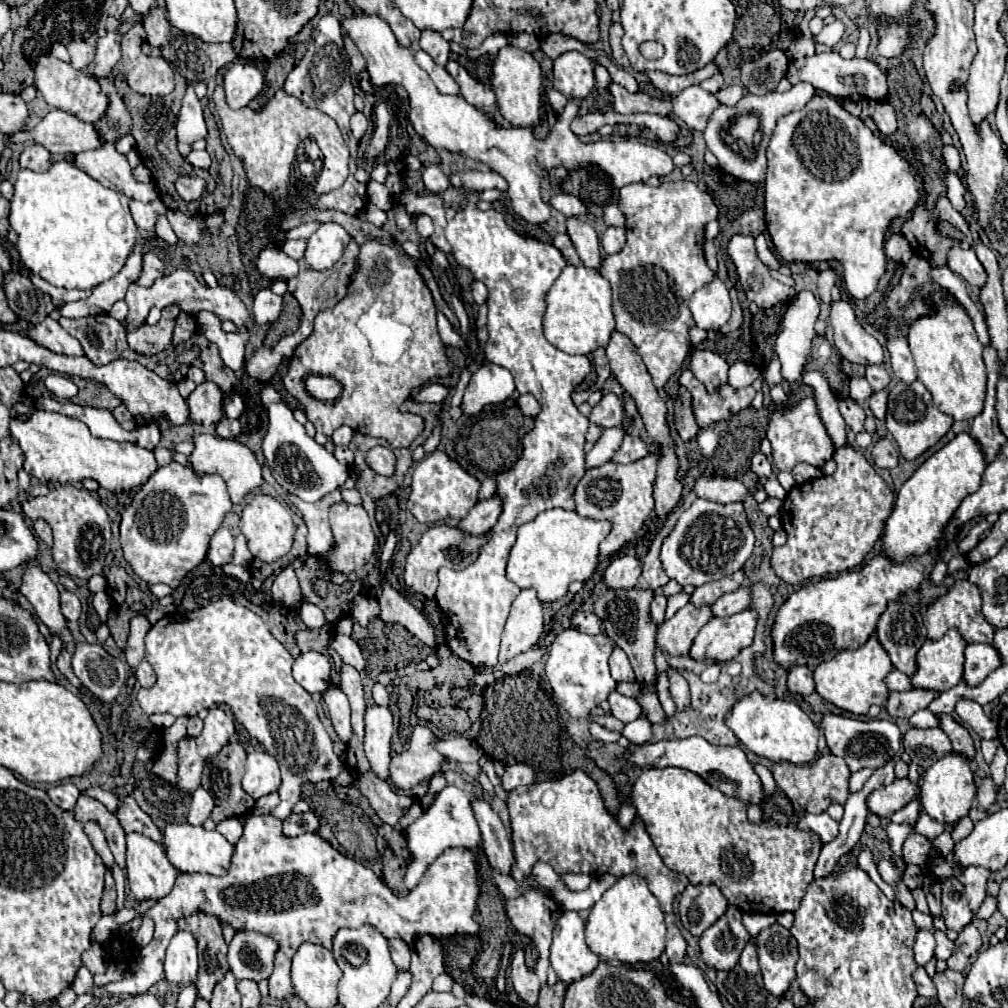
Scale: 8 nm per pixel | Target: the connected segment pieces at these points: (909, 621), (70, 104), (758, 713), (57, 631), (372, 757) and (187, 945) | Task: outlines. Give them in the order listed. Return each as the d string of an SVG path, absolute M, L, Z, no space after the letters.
M887 602L881 614L875 636L891 658L893 668L911 676L915 672L915 654L925 640L927 630L921 612L907 602Z
M53 54L39 58L35 66L35 86L49 106L69 112L83 122L97 122L103 116L103 110L107 110L107 96L99 90L99 84L93 78L87 78L83 72L75 70L71 64L57 60Z
M759 692L749 694L747 698L739 700L729 718L727 726L735 732L735 736L741 740L741 744L755 752L757 756L769 758L771 762L791 762L791 764L805 764L817 758L817 738L819 728L813 724L813 720L793 702L777 700L777 698L765 698Z
M29 564L23 574L19 592L31 602L37 618L49 628L51 636L59 636L63 644L73 642L73 634L59 608L59 588L35 564Z
M385 706L365 708L365 754L379 778L387 780L387 766L391 760L393 716Z
M177 932L167 948L165 978L177 986L197 980L197 940L191 932Z

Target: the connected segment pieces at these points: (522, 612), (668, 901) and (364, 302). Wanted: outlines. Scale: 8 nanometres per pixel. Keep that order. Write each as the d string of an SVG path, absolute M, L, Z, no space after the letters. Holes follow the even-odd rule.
M523 590L511 606L509 618L501 634L499 664L527 652L543 634L543 606L535 598L535 590Z
M575 770L575 774L563 776L555 782L539 782L531 786L519 786L509 794L509 814L511 814L511 828L513 828L513 852L515 852L515 866L513 878L521 880L529 876L531 866L541 860L549 862L555 872L575 872L575 874L613 874L615 878L637 874L645 878L649 890L659 900L665 920L667 920L667 958L669 962L681 964L685 960L687 942L681 936L681 930L675 926L673 914L673 900L679 892L685 890L689 884L687 876L669 870L657 848L653 846L647 830L639 818L635 818L633 826L623 832L617 818L613 818L607 808L603 806L599 788L583 770Z
M371 240L361 246L357 272L353 276L353 282L349 284L349 294L345 296L345 300L341 300L331 310L319 312L315 318L313 334L297 346L289 362L289 370L283 378L285 390L303 404L309 422L313 422L317 432L323 432L325 436L331 436L333 430L339 426L349 426L365 436L383 438L393 448L407 448L423 432L423 420L415 420L411 418L411 414L401 414L399 404L403 404L411 396L413 388L427 384L435 378L449 376L453 370L453 364L445 356L445 344L437 334L435 316L437 308L433 304L433 296L425 286L421 274L417 272L415 264L397 248L383 246ZM375 270L383 274L373 278ZM311 374L331 376L339 380L343 384L341 396L335 402L317 402L315 398L311 398L305 390L303 380Z

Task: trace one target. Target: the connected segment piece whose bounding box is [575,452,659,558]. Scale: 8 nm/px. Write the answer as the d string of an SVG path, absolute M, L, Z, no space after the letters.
M657 452L647 454L645 458L631 462L627 466L607 462L599 468L589 468L585 476L579 480L575 488L575 504L577 514L583 518L593 520L609 520L611 532L599 546L599 558L615 554L625 542L633 540L635 534L641 530L645 520L653 512L653 482L655 482L655 466L657 466Z

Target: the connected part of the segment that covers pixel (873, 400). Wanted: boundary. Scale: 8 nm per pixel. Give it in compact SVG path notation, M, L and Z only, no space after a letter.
M881 390L881 392L871 394L869 404L871 404L871 412L875 414L875 418L883 420L885 418L885 412L887 412L887 392Z

